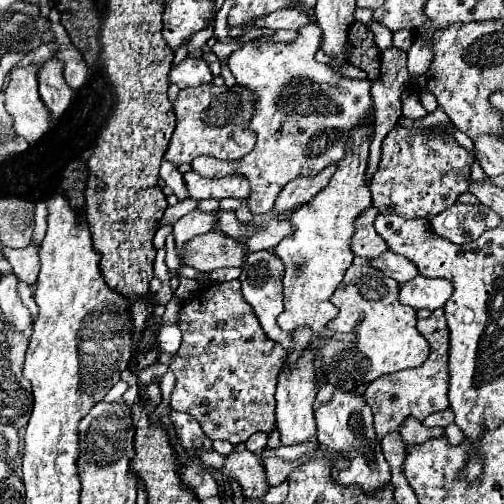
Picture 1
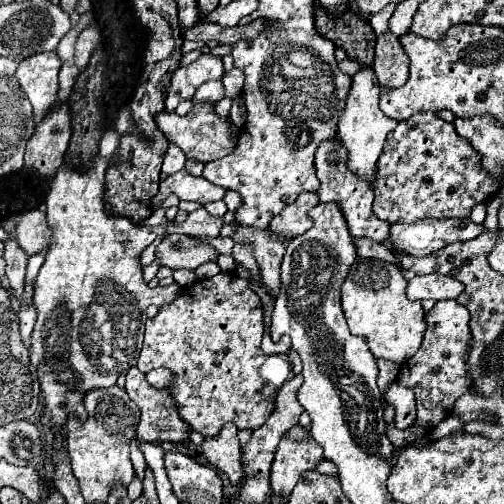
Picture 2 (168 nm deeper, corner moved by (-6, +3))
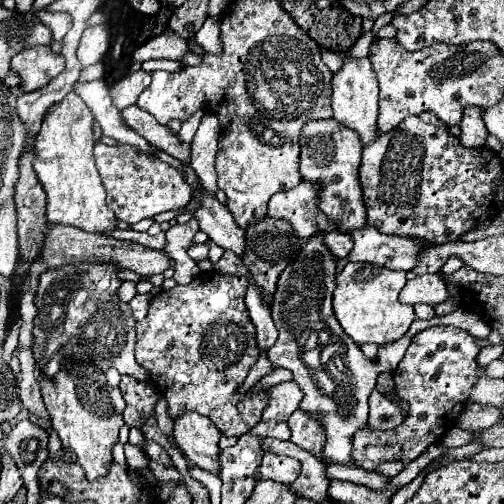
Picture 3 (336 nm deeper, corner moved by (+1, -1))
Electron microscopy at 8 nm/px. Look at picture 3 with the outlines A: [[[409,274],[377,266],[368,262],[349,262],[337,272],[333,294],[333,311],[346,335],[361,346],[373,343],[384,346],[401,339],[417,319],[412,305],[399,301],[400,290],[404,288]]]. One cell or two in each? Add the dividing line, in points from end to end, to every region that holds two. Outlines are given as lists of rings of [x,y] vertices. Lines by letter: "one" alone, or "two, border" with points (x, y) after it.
A: one

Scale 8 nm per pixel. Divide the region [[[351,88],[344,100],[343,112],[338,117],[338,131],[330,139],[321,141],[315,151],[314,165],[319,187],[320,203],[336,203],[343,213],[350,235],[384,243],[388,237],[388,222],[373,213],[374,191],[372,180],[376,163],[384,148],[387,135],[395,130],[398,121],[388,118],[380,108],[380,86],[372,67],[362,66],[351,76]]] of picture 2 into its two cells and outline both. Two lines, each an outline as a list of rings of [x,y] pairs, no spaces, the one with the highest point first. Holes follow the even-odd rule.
[[[362,66],[351,76],[351,88],[344,100],[343,112],[338,117],[338,131],[343,145],[347,148],[347,166],[361,178],[372,184],[376,173],[376,163],[384,148],[387,135],[395,130],[398,121],[388,118],[380,108],[380,86],[372,67]]]
[[[333,135],[330,139],[321,141],[317,151],[315,151],[314,165],[317,179],[319,179],[319,187],[317,195],[319,195],[320,203],[336,203],[343,213],[345,222],[350,235],[354,238],[369,238],[377,243],[384,243],[388,237],[388,222],[379,220],[379,217],[373,213],[372,203],[374,200],[374,191],[372,184],[361,178],[358,173],[351,171],[347,166],[348,152],[343,145],[339,135]]]

